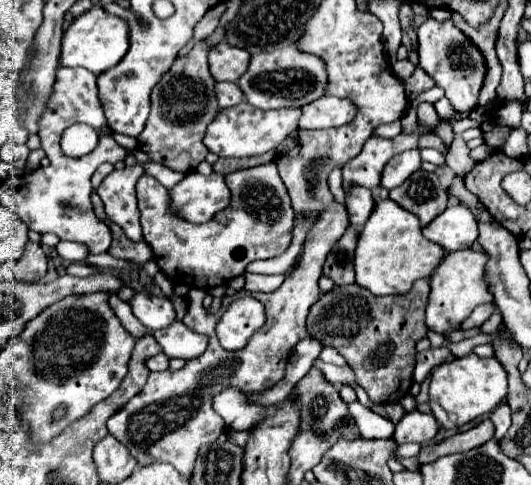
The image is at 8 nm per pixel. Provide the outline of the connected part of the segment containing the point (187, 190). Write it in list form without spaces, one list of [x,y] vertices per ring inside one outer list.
[[[191,172],[169,190],[169,198],[171,212],[177,212],[185,222],[203,224],[229,204],[229,188],[221,174],[203,176]]]

